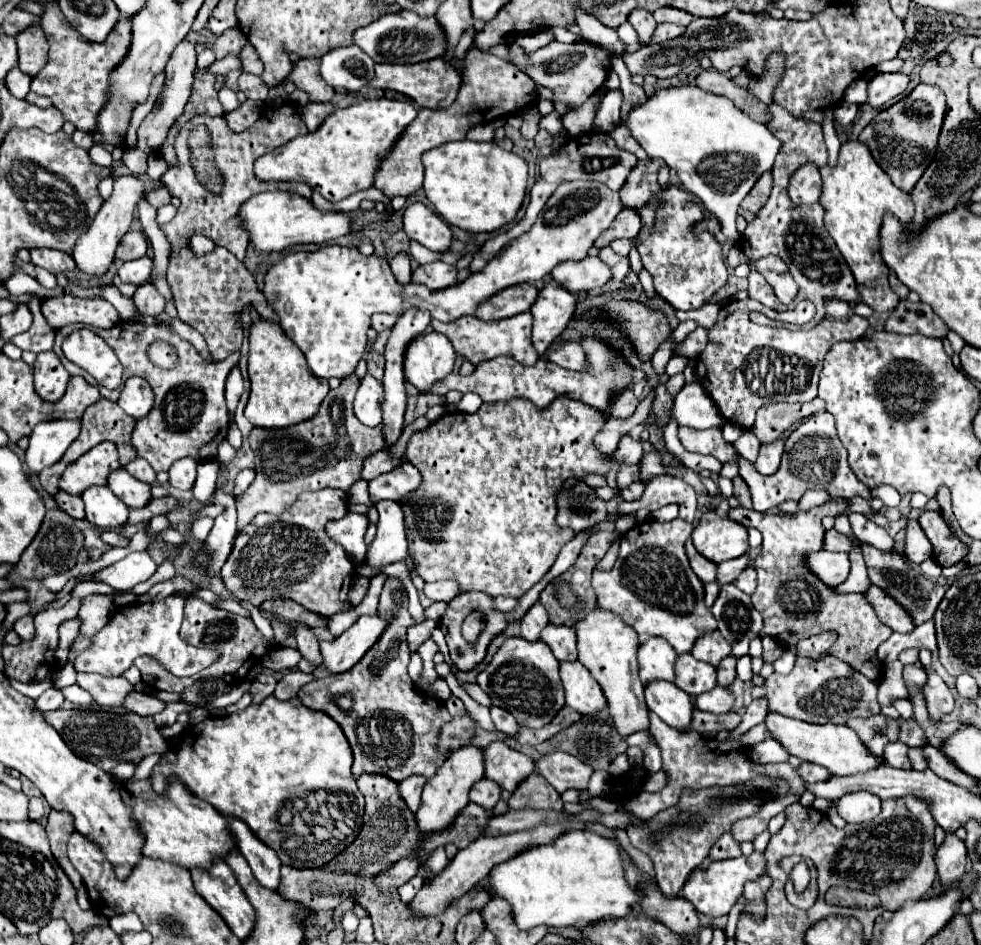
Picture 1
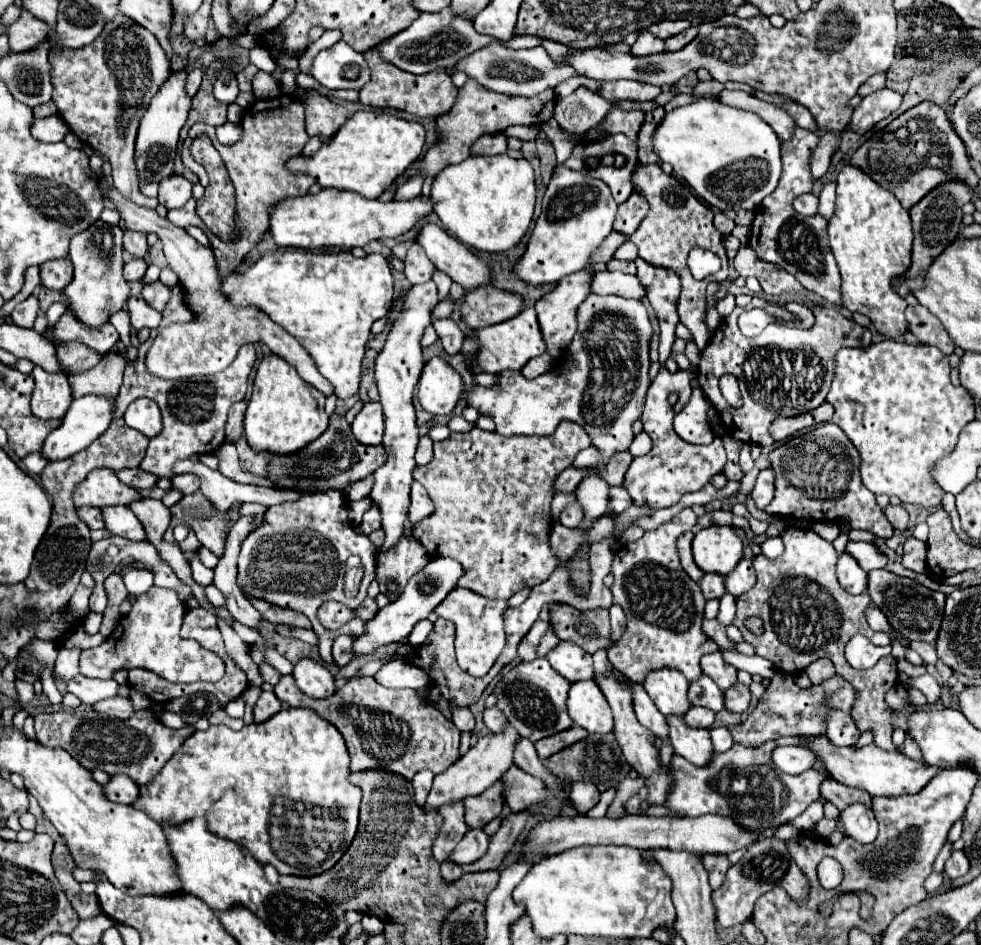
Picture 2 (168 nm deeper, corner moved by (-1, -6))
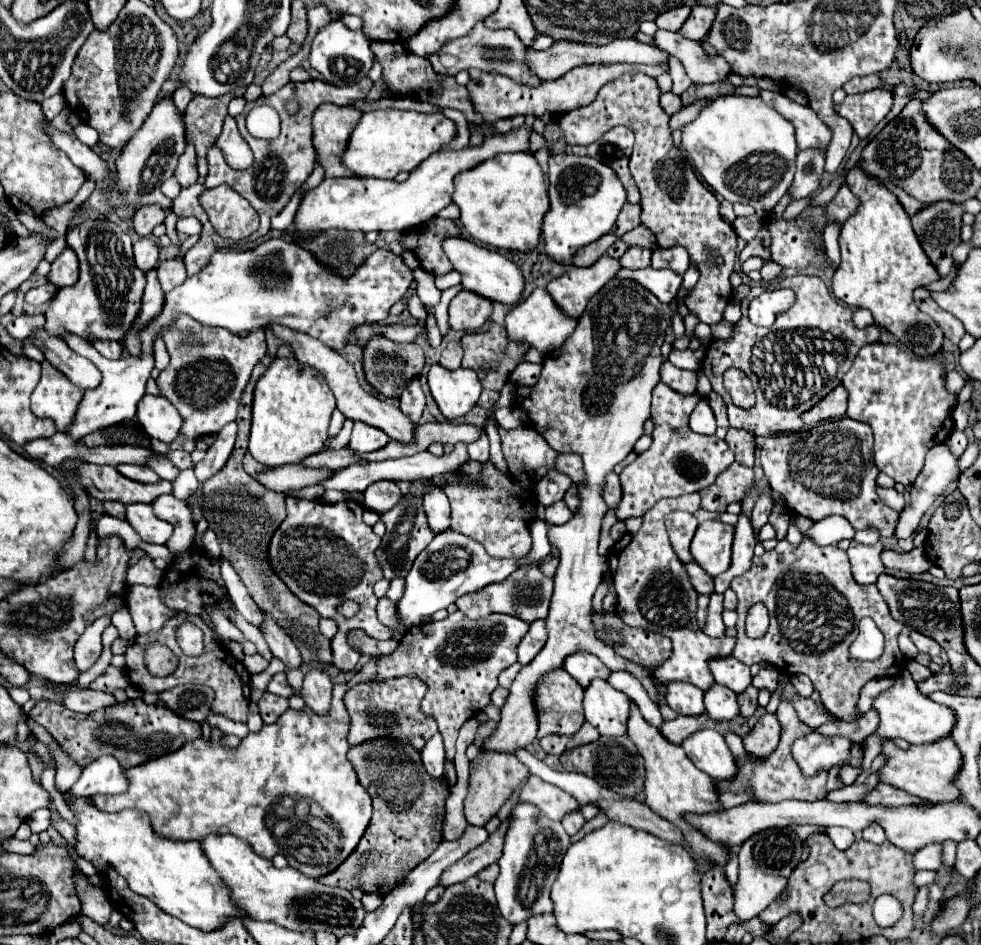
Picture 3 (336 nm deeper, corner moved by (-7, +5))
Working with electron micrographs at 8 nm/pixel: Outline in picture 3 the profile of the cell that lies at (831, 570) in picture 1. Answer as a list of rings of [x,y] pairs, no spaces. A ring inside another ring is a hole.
[[[850,542],[850,548],[846,550],[850,564],[852,564],[852,574],[858,584],[876,584],[878,576],[884,572],[884,564],[880,560],[882,544],[874,546],[864,546],[858,542]]]

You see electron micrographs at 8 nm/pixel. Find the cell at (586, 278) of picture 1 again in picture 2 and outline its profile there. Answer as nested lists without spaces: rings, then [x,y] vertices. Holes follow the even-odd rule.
[[[600,271],[592,273],[590,291],[596,295],[620,295],[640,299],[644,297],[644,287],[638,283],[636,275],[626,275],[620,271]]]

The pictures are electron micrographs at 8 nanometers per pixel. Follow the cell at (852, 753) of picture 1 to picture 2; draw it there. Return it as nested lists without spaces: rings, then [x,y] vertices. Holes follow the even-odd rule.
[[[824,735],[818,737],[804,737],[804,747],[814,751],[818,755],[818,761],[822,763],[822,769],[836,781],[848,785],[848,787],[858,787],[866,789],[870,795],[884,795],[884,797],[898,797],[898,795],[912,795],[920,791],[936,773],[938,767],[930,767],[924,763],[916,763],[910,757],[906,757],[902,751],[882,751],[876,745],[866,745],[866,747],[834,747],[830,739]]]

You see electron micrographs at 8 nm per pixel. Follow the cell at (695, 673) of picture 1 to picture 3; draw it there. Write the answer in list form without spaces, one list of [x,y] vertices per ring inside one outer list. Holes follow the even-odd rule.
[[[714,684],[706,694],[704,694],[704,706],[706,706],[706,714],[712,720],[734,720],[740,712],[738,712],[738,702],[734,692],[730,692],[728,688]]]

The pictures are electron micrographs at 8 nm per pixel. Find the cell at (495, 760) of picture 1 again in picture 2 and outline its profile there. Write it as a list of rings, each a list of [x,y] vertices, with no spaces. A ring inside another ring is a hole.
[[[512,765],[502,775],[502,783],[504,783],[506,805],[514,813],[530,809],[530,807],[534,807],[534,805],[538,805],[538,803],[542,803],[546,799],[544,783],[540,779],[536,779],[534,775],[522,771],[516,765]]]

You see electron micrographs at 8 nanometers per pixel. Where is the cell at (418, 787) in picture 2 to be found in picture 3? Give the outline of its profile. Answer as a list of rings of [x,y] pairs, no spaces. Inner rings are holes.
[[[434,734],[426,746],[422,748],[422,762],[426,772],[432,778],[442,778],[444,776],[444,764],[446,764],[446,756],[444,756],[444,744],[442,744],[442,736]]]

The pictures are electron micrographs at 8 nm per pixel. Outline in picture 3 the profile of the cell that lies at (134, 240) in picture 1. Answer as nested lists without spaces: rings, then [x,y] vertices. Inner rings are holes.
[[[152,204],[152,206],[144,206],[136,212],[134,216],[134,228],[136,228],[136,234],[138,236],[150,236],[154,226],[162,224],[166,218],[166,212],[164,208],[160,208],[158,204]]]

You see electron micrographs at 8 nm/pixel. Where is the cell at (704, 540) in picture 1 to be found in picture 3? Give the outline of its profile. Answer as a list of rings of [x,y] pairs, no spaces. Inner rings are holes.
[[[708,520],[698,526],[690,544],[690,554],[696,564],[704,568],[712,578],[726,572],[730,566],[730,552],[734,540],[734,526],[718,520]]]

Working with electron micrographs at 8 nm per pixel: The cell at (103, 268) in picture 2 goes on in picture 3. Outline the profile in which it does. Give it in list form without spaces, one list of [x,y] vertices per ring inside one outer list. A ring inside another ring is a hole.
[[[86,220],[66,234],[68,246],[80,260],[80,280],[74,286],[60,288],[50,300],[46,316],[46,332],[64,340],[68,332],[88,340],[122,342],[130,332],[142,304],[146,274],[134,264],[132,240],[118,224],[108,220]]]

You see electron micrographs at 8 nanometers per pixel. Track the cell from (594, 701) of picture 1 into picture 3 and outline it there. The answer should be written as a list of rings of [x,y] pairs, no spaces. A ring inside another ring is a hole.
[[[594,680],[584,690],[584,716],[602,736],[622,736],[630,716],[628,696],[604,680]]]

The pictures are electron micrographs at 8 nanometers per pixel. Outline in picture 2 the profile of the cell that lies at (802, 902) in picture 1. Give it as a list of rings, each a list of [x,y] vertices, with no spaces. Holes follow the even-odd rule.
[[[760,839],[760,843],[752,843],[748,847],[746,855],[736,865],[732,865],[728,869],[722,887],[712,891],[712,903],[714,903],[714,909],[716,909],[716,923],[720,927],[732,927],[732,925],[744,923],[746,919],[752,917],[756,899],[760,895],[764,895],[766,891],[774,889],[776,885],[784,887],[786,893],[794,901],[808,899],[808,895],[810,895],[810,883],[808,883],[806,875],[802,875],[800,867],[794,863],[790,853],[786,851],[784,841],[780,841],[780,839]]]

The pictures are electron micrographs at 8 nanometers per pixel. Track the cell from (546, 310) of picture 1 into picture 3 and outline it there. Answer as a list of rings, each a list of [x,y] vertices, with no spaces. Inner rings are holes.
[[[604,254],[596,264],[588,268],[570,266],[566,274],[552,280],[546,288],[556,300],[556,304],[568,312],[568,316],[580,316],[588,304],[588,300],[616,276],[620,270],[620,262]]]

